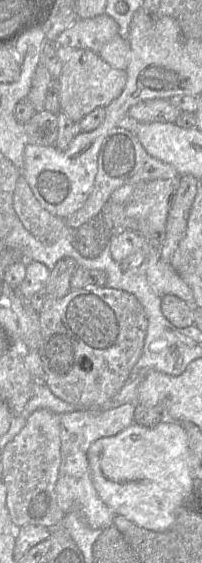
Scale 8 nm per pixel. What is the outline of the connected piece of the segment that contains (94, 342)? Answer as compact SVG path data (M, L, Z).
M87 286L83 289L71 290L63 298L47 297L39 313L39 321L41 329L41 344L37 353L41 359L46 374L46 386L56 397L75 406L77 410L109 409L104 408L105 405L121 390L143 351L148 320L144 309L137 298L133 294L123 290L112 289L106 286Z

